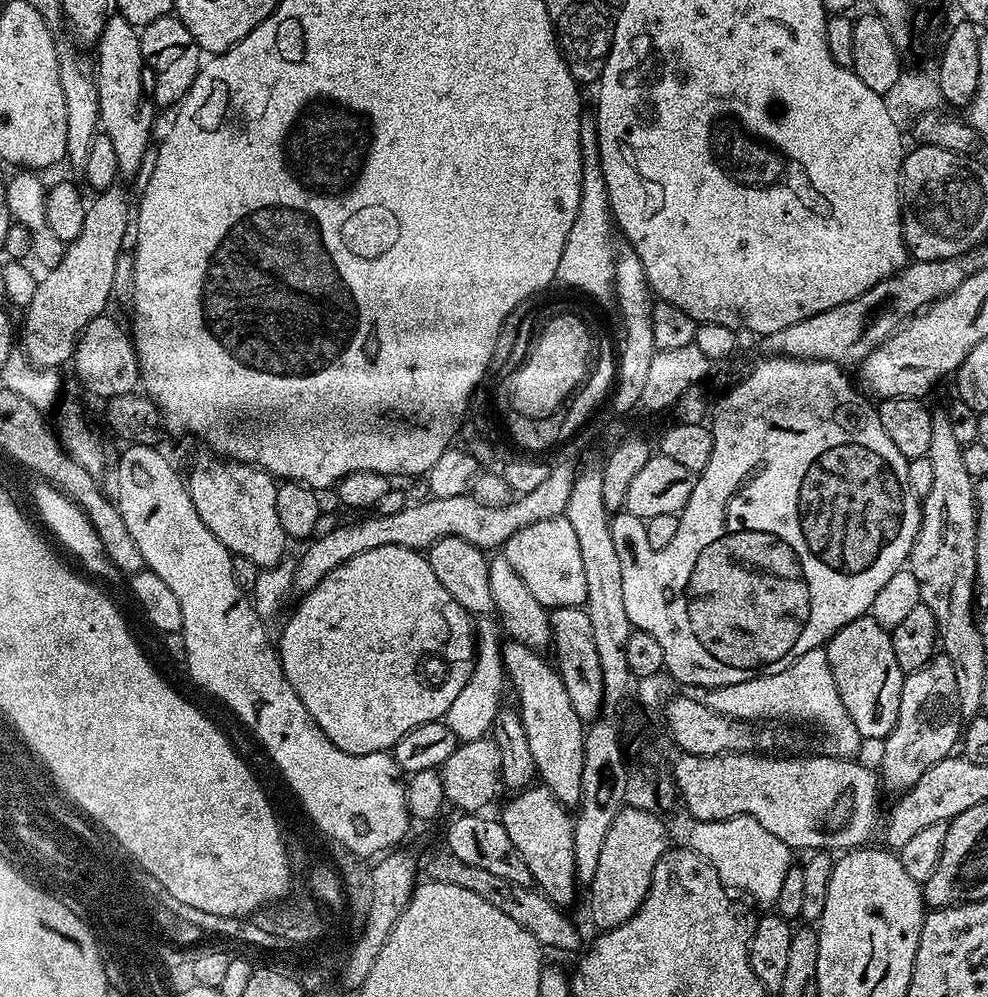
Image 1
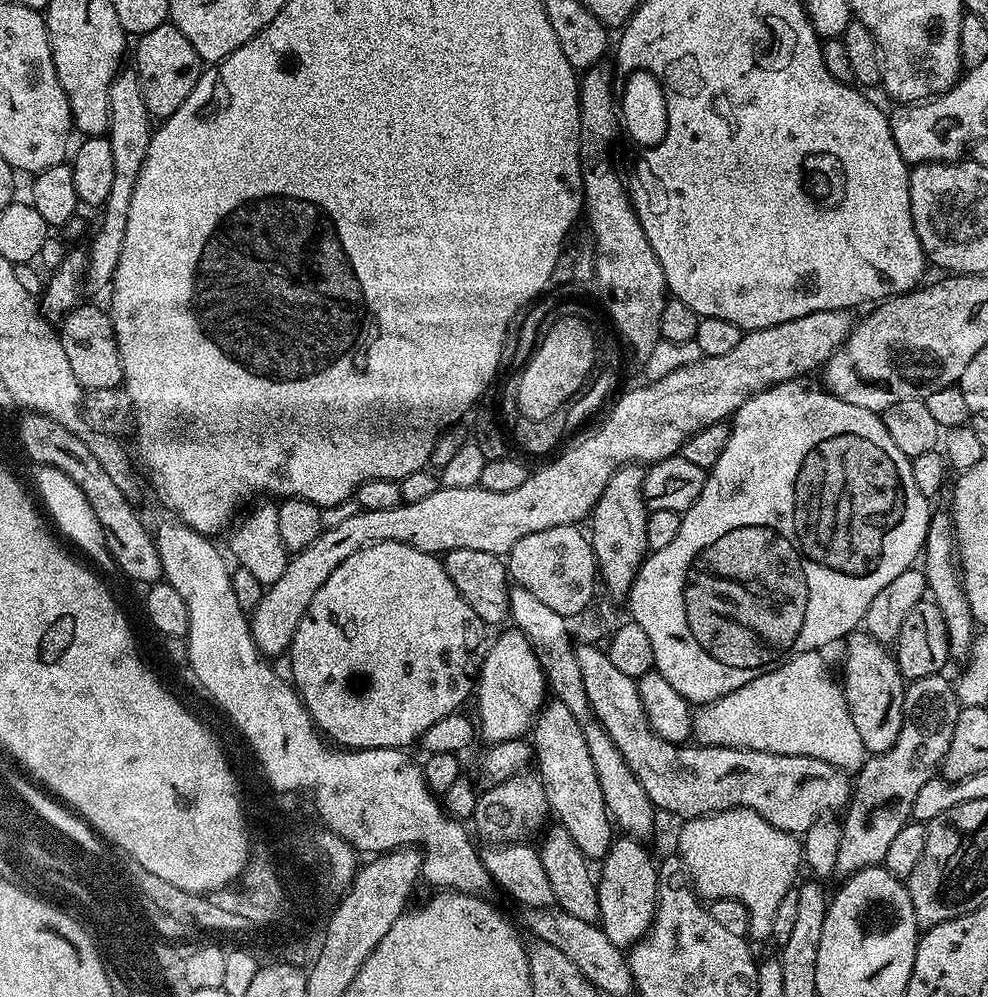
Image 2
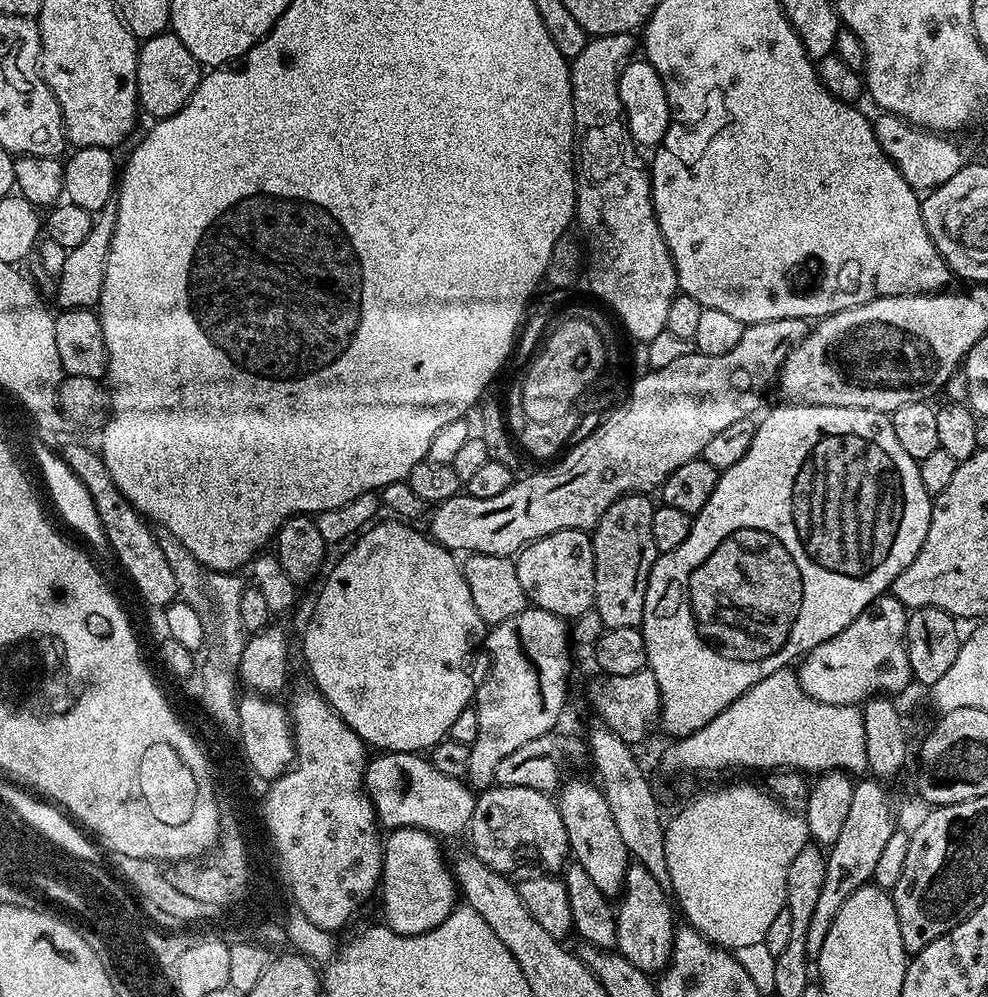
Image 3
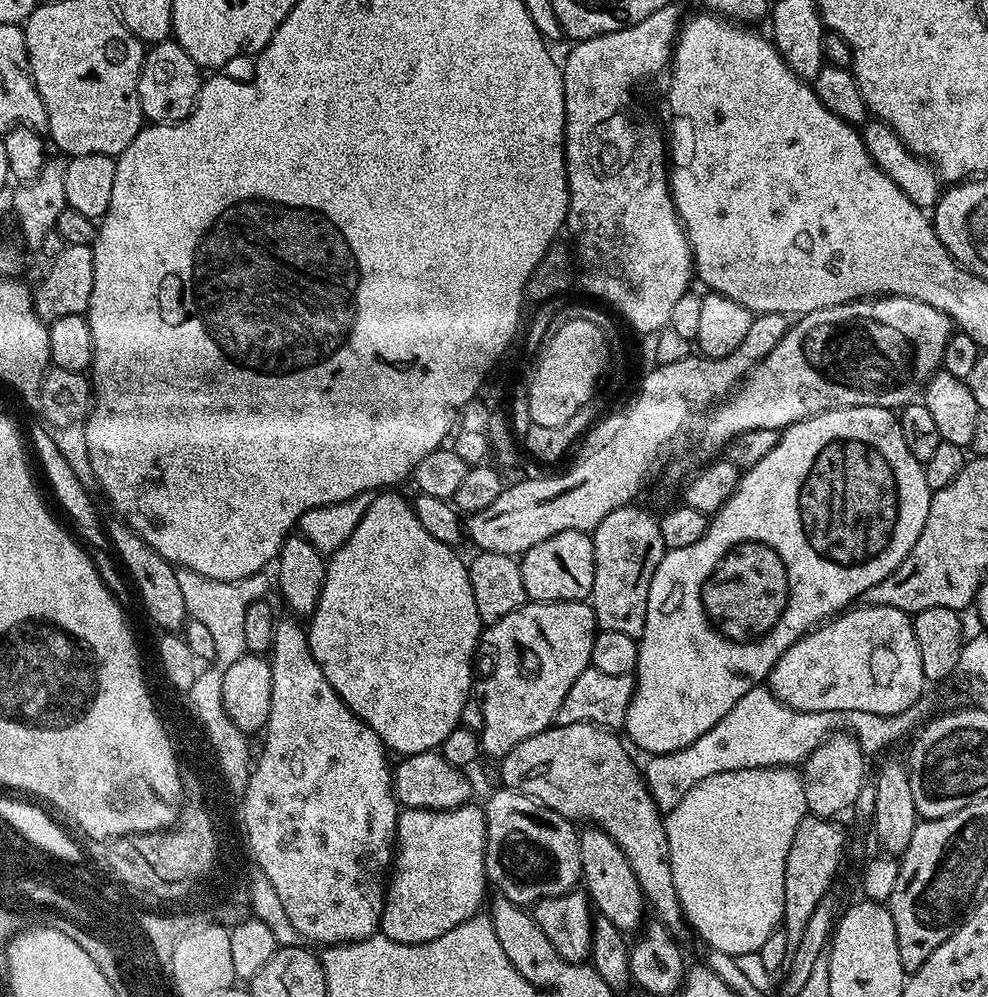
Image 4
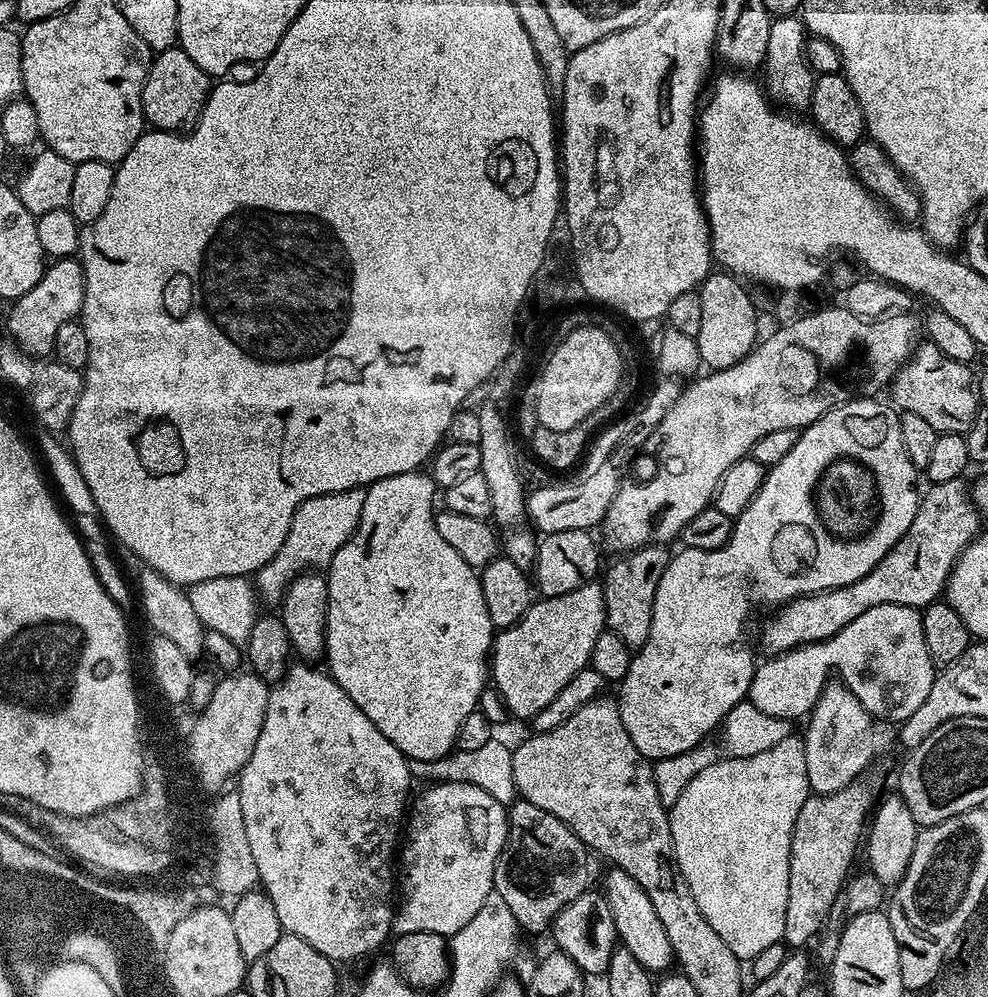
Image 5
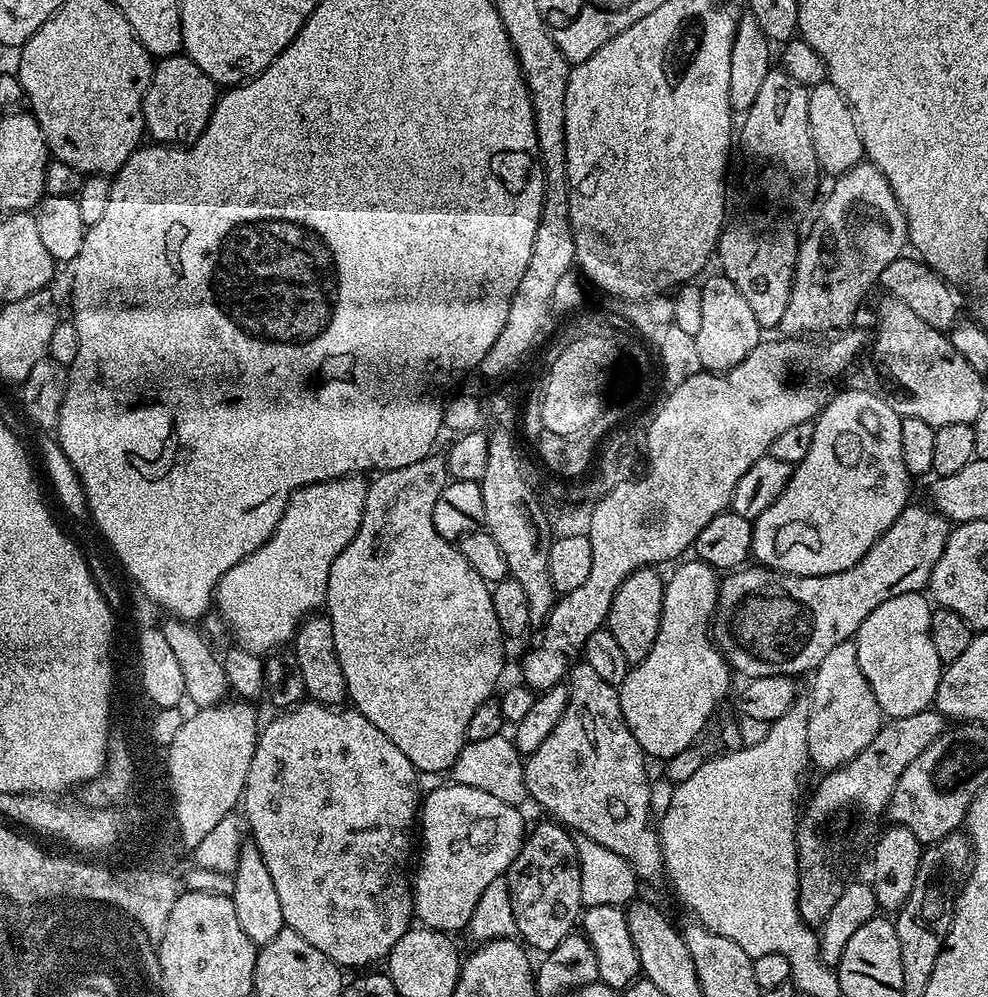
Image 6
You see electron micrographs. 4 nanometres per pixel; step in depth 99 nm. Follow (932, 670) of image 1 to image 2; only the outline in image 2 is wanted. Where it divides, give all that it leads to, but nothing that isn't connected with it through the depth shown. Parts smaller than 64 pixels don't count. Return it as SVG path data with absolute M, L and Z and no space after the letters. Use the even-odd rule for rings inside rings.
M941 674L918 678L905 687L904 721L898 742L894 742L890 750L869 755L855 773L852 799L848 801L840 825L842 842L838 846L837 877L847 878L867 868L883 865L892 839L912 820L918 790L922 790L943 765L962 707L953 681L946 677Z

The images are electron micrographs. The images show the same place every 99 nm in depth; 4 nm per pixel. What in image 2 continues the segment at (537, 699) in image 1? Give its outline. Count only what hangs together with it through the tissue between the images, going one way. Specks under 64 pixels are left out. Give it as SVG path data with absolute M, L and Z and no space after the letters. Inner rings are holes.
M549 699L530 729L530 743L534 753L534 768L546 790L546 802L551 815L560 819L557 820L559 827L565 828L570 838L578 842L578 850L582 850L589 861L603 860L614 839L614 823L603 801L598 774L590 760L586 738L583 737L583 725L561 700Z

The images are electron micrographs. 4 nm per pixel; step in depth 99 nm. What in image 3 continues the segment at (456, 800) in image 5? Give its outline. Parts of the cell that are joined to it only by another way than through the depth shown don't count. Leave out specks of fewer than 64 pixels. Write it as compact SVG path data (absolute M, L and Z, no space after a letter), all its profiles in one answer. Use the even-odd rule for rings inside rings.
M418 827L391 829L384 840L380 883L385 927L403 936L417 936L441 925L458 902L458 889L437 837Z

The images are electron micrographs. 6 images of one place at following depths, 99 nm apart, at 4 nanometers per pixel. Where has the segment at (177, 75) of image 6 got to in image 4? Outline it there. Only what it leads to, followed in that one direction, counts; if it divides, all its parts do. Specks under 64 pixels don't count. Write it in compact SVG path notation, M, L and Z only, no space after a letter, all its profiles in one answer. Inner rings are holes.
M169 38L145 51L144 65L138 78L138 102L148 124L177 124L194 110L200 93L202 69L186 54L181 44Z

